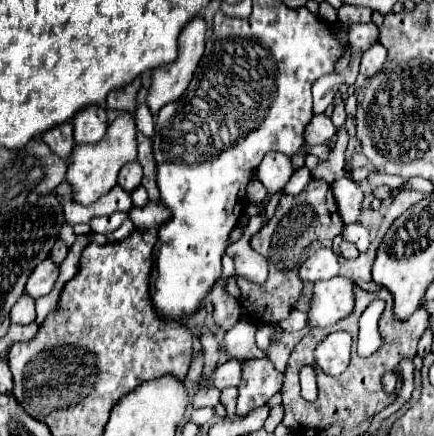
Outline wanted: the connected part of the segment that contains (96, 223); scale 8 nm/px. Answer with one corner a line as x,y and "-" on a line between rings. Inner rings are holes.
113,213
109,217
95,217
91,219
91,231
93,233
103,233
103,235
111,235
115,229
119,229
119,225
127,219
127,213

